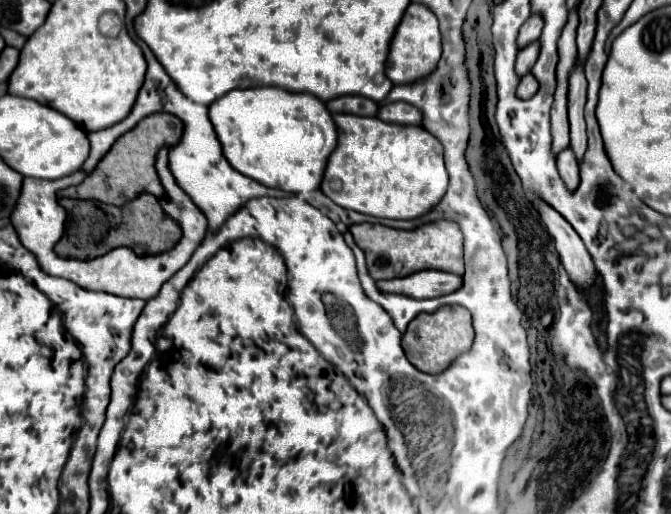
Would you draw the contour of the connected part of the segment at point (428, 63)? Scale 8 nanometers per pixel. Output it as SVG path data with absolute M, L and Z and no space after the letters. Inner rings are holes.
M412 2L406 8L404 18L402 18L402 22L396 30L396 36L392 40L392 46L390 46L390 54L388 54L388 62L386 62L388 78L396 86L414 84L414 82L430 76L436 70L440 56L442 56L442 38L440 38L436 16L424 4Z

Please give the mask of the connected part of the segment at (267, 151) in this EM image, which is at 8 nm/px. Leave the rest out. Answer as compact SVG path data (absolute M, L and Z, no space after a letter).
M276 86L228 92L210 106L210 120L226 160L238 172L292 194L308 194L320 188L328 158L338 144L334 118L320 98Z

